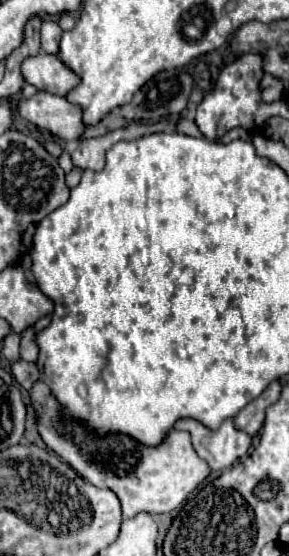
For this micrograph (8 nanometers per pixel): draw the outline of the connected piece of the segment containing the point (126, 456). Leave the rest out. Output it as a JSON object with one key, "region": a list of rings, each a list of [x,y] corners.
{"region":[[[38,381],[32,391],[32,405],[38,413],[38,433],[44,443],[56,451],[72,469],[76,469],[86,481],[96,487],[112,489],[122,503],[122,517],[130,519],[142,511],[170,513],[176,511],[184,499],[212,473],[210,465],[198,457],[192,447],[190,433],[170,431],[162,445],[146,447],[128,435],[94,437],[82,423],[70,423],[60,411],[58,401],[50,395],[50,389]]]}

